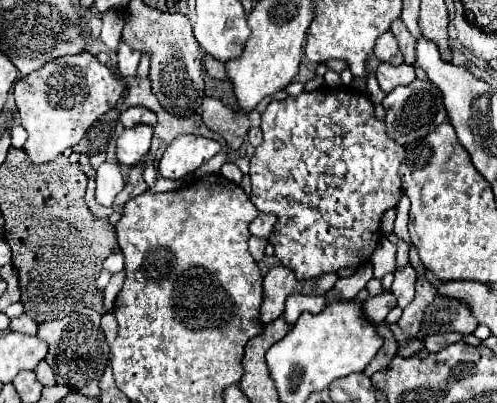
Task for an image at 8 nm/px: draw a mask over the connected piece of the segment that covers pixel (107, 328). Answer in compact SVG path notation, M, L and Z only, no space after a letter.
M106 313L106 315L102 317L102 323L100 323L100 329L102 329L102 333L104 333L104 337L106 337L108 345L112 345L112 343L114 343L114 339L116 339L116 333L118 333L118 325L116 325L116 317L114 317L112 313Z

